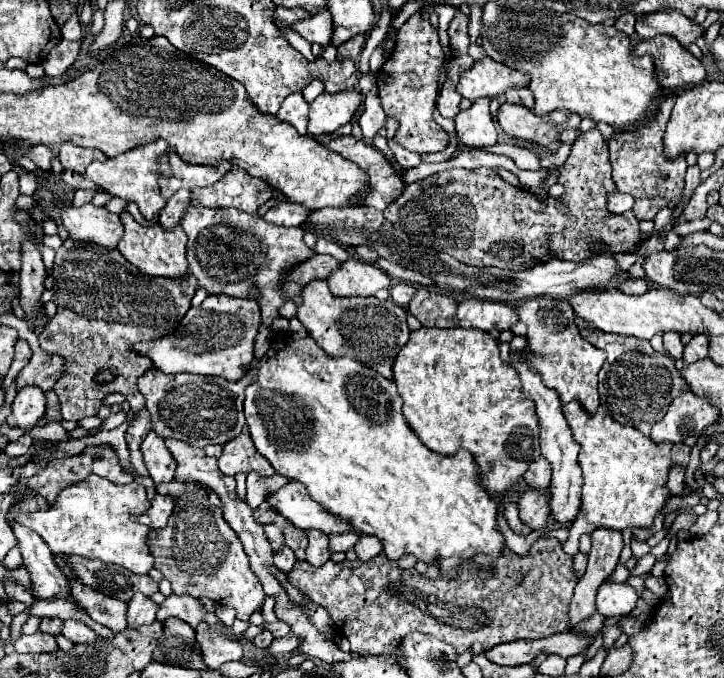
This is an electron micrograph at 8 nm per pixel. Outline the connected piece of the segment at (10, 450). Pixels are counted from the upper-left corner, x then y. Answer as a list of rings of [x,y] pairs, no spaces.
[[[25,434],[19,442],[15,442],[15,444],[7,444],[7,448],[5,448],[5,454],[7,456],[21,456],[21,454],[25,454],[27,450],[29,450],[29,446],[31,446],[33,442],[31,442],[31,438],[29,438],[29,434]]]

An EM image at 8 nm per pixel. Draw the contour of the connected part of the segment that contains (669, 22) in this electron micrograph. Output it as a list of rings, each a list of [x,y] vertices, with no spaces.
[[[669,8],[637,16],[635,32],[643,40],[655,38],[657,34],[669,34],[669,36],[677,38],[679,44],[683,44],[683,46],[695,42],[699,36],[705,34],[705,30],[699,24],[695,24],[693,20],[689,20],[683,14],[669,10]]]

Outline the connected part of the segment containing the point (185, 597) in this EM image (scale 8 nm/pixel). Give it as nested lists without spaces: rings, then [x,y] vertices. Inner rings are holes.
[[[171,594],[165,598],[165,602],[159,606],[157,612],[157,620],[165,620],[165,618],[179,618],[183,622],[189,622],[193,628],[197,628],[197,624],[202,621],[219,622],[219,618],[215,613],[209,613],[199,600],[195,600],[191,594]]]

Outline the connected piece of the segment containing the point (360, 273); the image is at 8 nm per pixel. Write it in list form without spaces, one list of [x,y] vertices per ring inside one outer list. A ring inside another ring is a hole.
[[[351,256],[329,274],[327,284],[335,296],[373,296],[381,288],[391,288],[391,278],[369,262]]]

